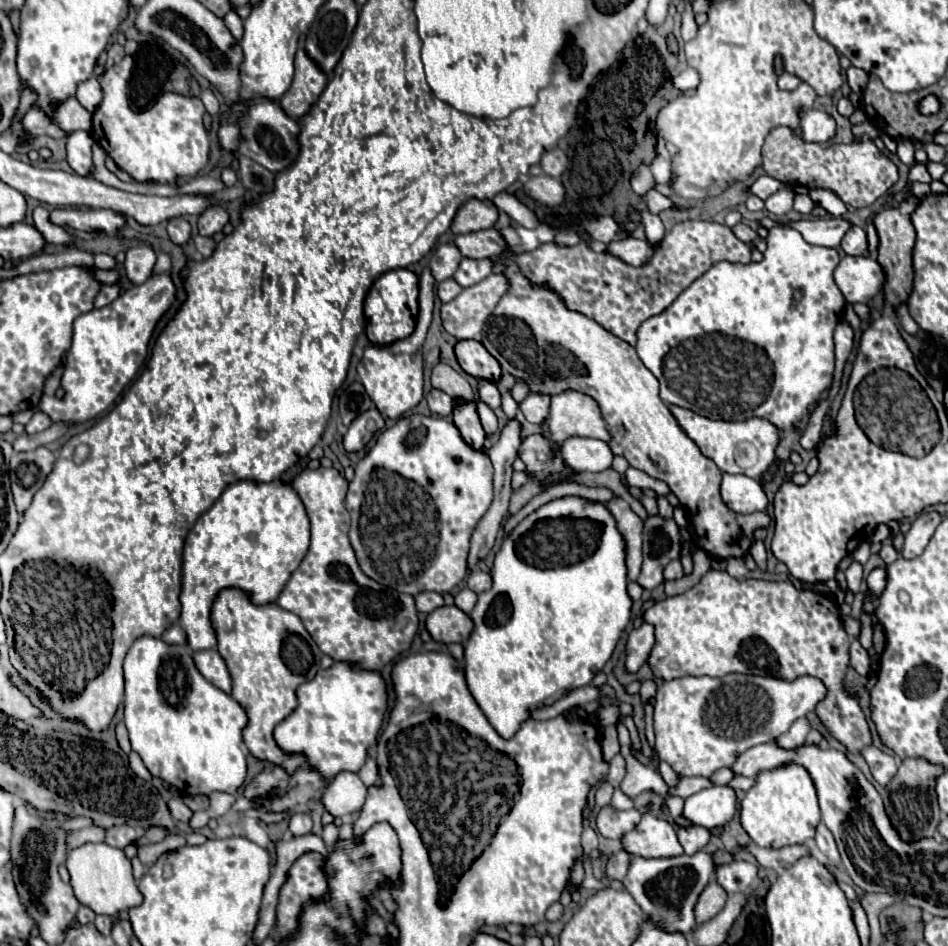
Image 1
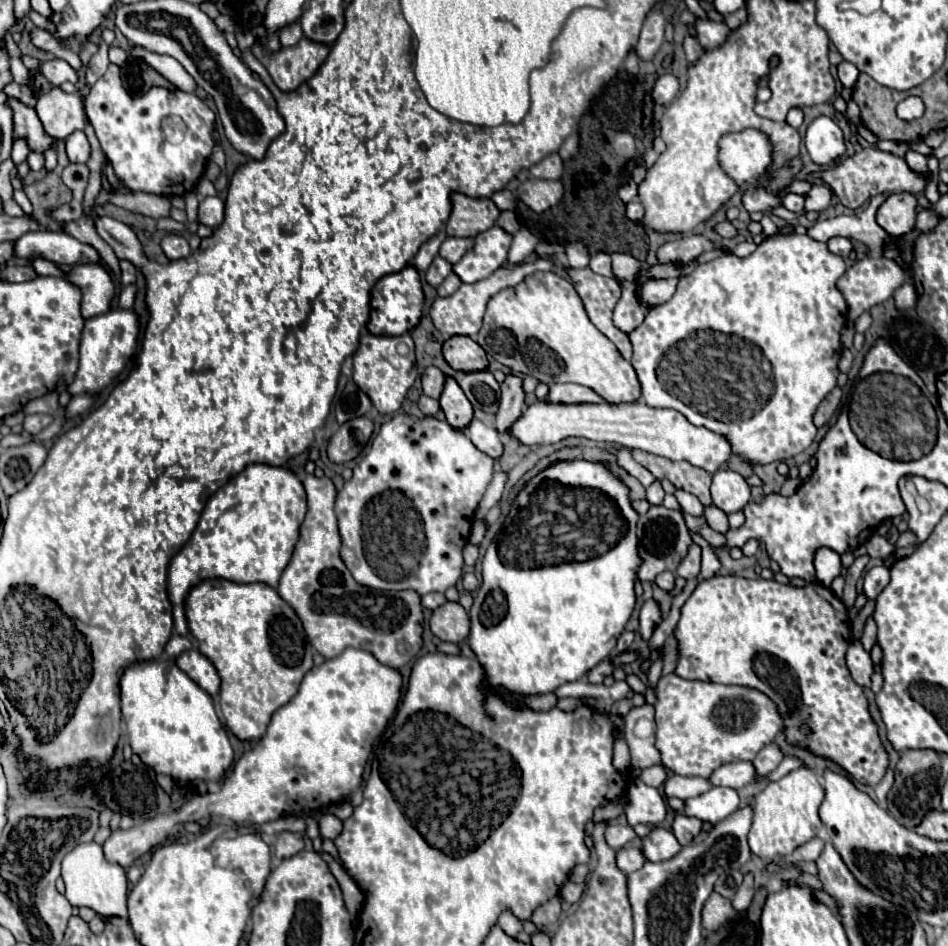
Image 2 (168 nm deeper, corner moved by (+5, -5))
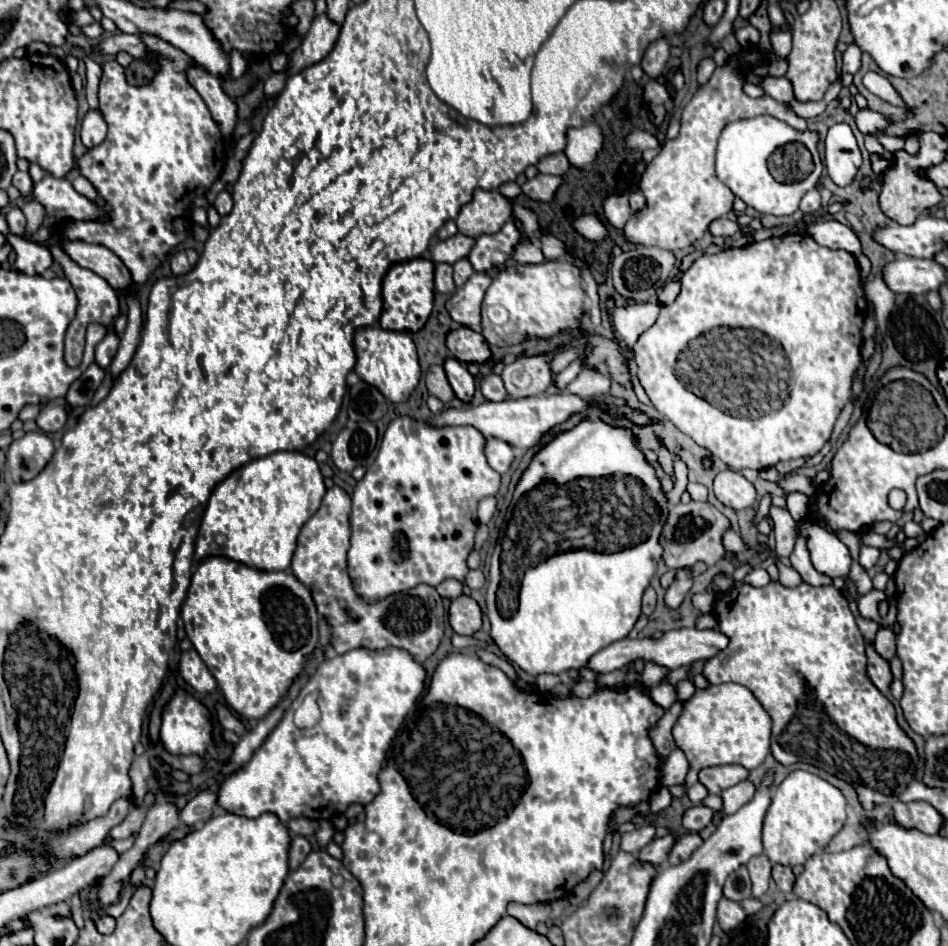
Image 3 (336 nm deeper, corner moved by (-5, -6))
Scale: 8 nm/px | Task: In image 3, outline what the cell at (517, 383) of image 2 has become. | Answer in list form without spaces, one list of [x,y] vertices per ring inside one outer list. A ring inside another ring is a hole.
[[[531,356],[519,358],[513,364],[505,366],[501,378],[505,382],[505,390],[513,400],[527,396],[541,396],[551,384],[549,356]]]

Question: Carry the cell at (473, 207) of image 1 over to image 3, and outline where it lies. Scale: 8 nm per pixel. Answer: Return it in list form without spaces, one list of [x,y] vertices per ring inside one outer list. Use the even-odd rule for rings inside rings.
[[[475,190],[473,200],[459,210],[455,224],[461,234],[477,238],[481,234],[499,232],[511,218],[511,202],[499,190]]]

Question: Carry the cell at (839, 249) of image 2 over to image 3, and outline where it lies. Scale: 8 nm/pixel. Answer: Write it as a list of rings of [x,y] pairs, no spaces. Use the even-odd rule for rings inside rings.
[[[821,220],[817,224],[813,224],[811,228],[807,228],[807,234],[813,236],[813,240],[821,246],[833,248],[833,250],[847,250],[853,256],[861,254],[861,242],[857,238],[857,234],[835,220]]]

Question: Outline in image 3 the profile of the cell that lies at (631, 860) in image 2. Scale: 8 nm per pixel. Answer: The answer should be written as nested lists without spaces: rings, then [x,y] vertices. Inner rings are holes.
[[[671,834],[663,836],[663,838],[655,838],[645,848],[641,848],[637,858],[641,862],[649,862],[653,866],[661,866],[661,864],[667,862],[667,854],[669,854],[669,848],[673,846],[673,842],[675,842],[675,838]]]

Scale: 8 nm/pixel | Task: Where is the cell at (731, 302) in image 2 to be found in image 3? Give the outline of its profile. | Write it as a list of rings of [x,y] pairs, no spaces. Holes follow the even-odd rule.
[[[785,234],[781,238],[753,242],[745,248],[721,250],[713,256],[701,256],[681,274],[681,294],[677,300],[671,306],[661,306],[657,322],[635,342],[637,378],[661,416],[671,420],[699,446],[719,456],[733,470],[771,468],[779,460],[797,460],[817,454],[829,440],[837,416],[851,398],[855,370],[861,366],[859,348],[865,314],[867,300],[861,286],[859,264],[855,256],[845,250],[819,246],[809,234]],[[759,410],[769,412],[769,416],[761,416],[761,420],[737,420],[737,416],[753,418]]]

